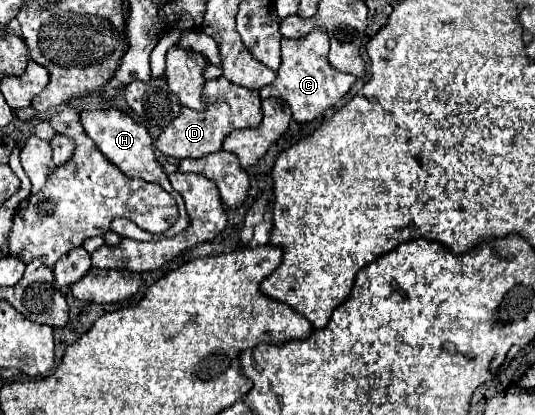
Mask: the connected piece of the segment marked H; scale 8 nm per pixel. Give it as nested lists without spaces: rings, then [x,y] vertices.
[[[104,108],[104,110],[84,110],[82,112],[82,126],[86,130],[86,134],[94,140],[96,148],[102,150],[102,154],[112,162],[116,164],[126,176],[130,178],[142,178],[142,180],[148,180],[148,182],[156,182],[156,184],[164,184],[164,190],[170,192],[176,202],[178,202],[178,220],[172,228],[168,228],[168,232],[164,232],[162,236],[170,238],[178,232],[182,232],[186,226],[188,226],[188,214],[186,214],[186,208],[184,208],[184,200],[178,192],[174,192],[174,188],[170,186],[168,182],[168,176],[162,168],[162,164],[156,160],[156,154],[154,154],[154,148],[152,148],[152,138],[148,134],[148,130],[138,124],[136,120],[132,120],[126,112],[118,110],[118,108]]]

